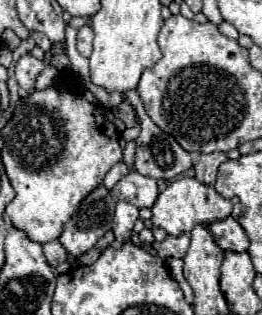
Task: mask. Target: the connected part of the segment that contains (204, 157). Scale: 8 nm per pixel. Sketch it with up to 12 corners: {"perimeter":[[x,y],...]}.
{"perimeter":[[225,152],[201,154],[195,178],[213,186]]}

